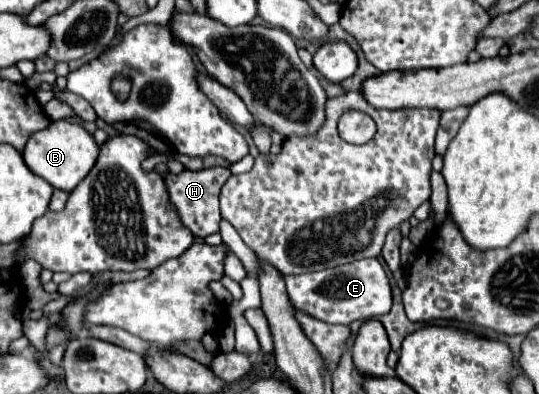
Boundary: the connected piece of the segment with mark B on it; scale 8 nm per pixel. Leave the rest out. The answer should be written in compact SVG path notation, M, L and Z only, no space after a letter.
M65 119L51 121L47 129L31 135L23 151L23 159L27 167L35 175L49 181L55 189L63 189L63 191L73 191L91 171L97 157L99 157L99 145L95 143L95 139L81 125L69 123Z

